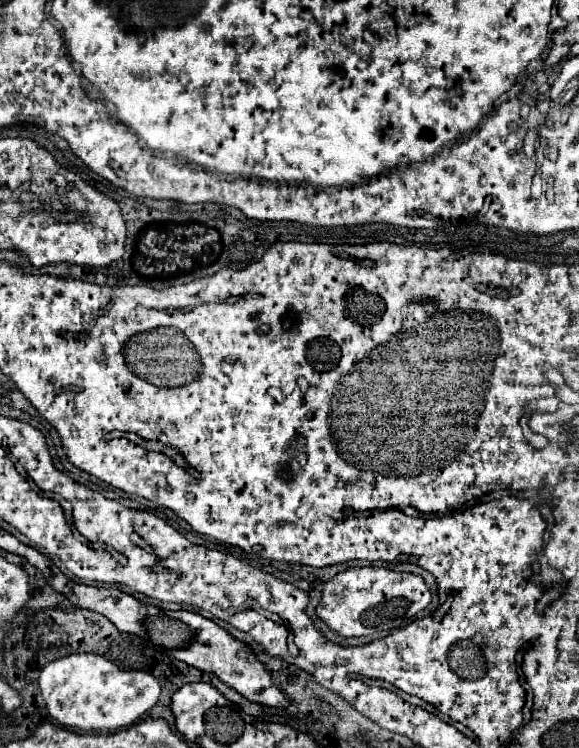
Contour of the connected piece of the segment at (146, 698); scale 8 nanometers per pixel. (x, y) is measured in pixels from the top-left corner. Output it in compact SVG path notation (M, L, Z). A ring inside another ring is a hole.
M94 653L66 655L48 663L38 683L48 713L58 723L84 731L116 731L128 727L154 707L160 697L160 685L150 673L118 669L112 661Z

